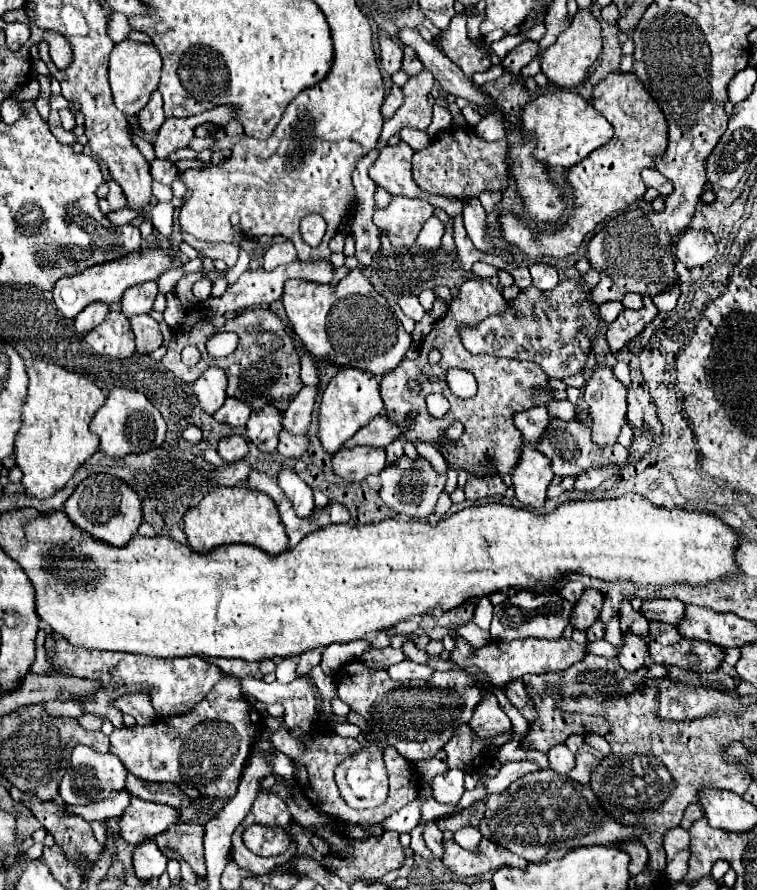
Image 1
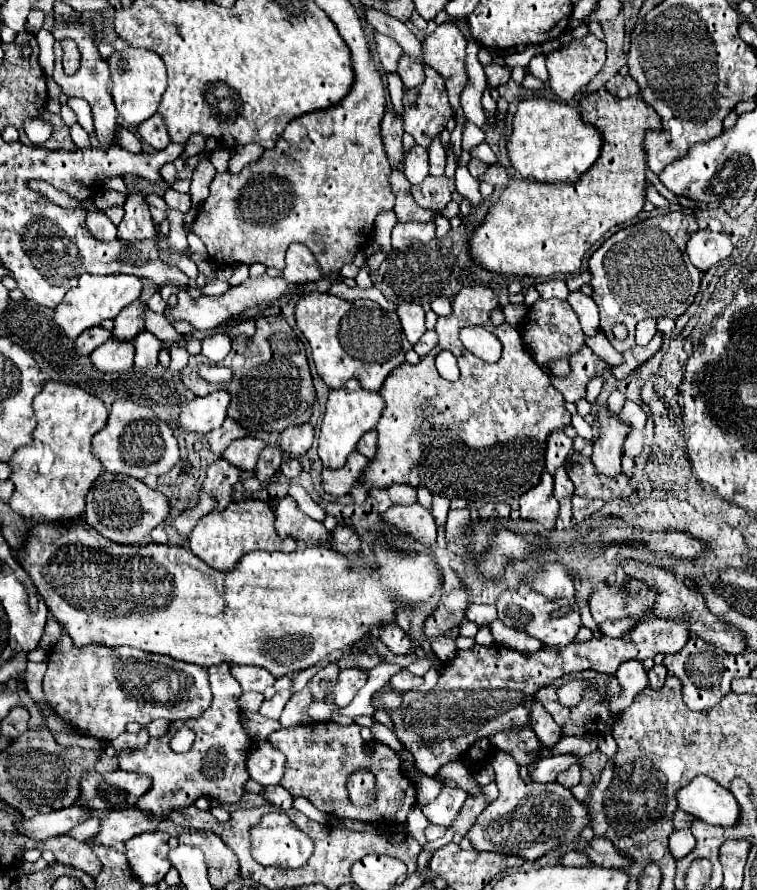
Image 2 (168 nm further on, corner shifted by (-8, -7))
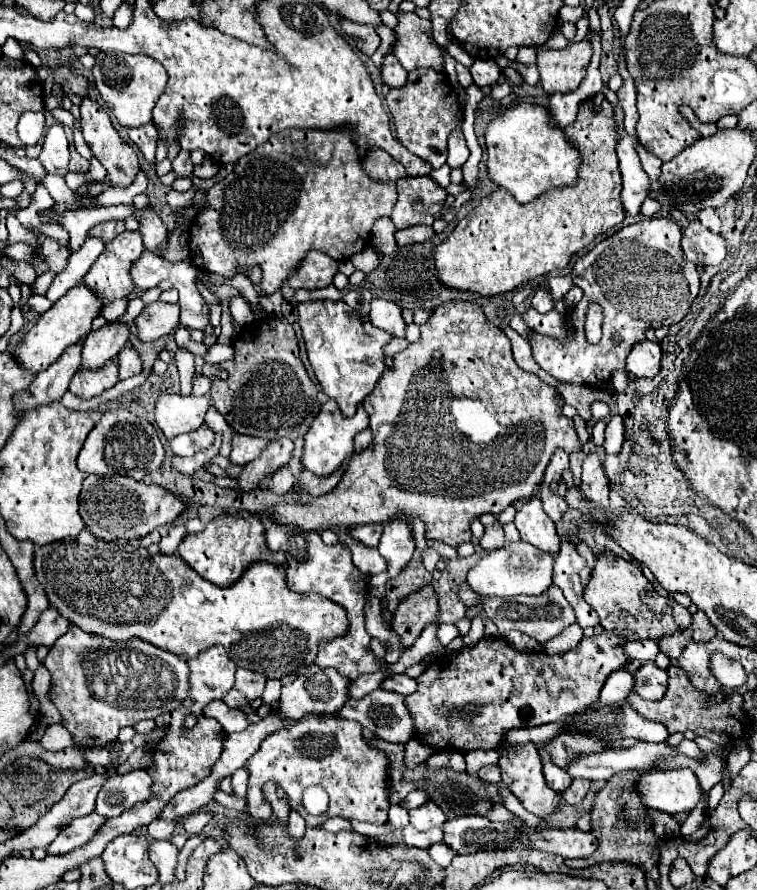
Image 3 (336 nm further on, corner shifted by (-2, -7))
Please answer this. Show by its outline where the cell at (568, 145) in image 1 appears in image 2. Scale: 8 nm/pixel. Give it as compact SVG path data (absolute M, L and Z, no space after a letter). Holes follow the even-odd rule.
M527 99L521 101L513 119L513 131L507 139L507 153L513 169L523 177L531 179L537 183L545 185L555 185L555 183L575 183L599 157L601 151L601 131L583 123L581 115L575 107L569 107L565 103L557 103L551 99Z

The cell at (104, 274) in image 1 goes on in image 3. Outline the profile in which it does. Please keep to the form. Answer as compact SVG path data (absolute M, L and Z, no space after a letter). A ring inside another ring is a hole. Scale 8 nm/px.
M83 281L73 285L59 301L53 303L53 307L49 311L45 311L39 317L35 327L17 345L15 357L17 357L17 361L21 361L21 367L29 369L31 373L39 373L39 371L47 369L65 351L65 347L77 343L81 337L91 333L91 321L101 313L103 305L105 305L103 299L99 295L95 295L95 291L91 287L87 287Z

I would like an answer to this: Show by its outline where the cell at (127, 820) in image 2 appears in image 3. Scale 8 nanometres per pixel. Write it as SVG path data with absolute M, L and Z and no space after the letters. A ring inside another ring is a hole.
M91 813L79 819L73 819L61 833L59 837L47 847L49 855L67 855L77 847L87 845L93 835L99 831L99 827L103 827L103 823L107 821L107 817L99 815L99 813Z

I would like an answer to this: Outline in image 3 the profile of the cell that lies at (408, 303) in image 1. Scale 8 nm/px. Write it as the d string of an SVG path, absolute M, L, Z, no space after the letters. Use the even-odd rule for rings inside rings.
M373 299L369 319L375 327L393 333L395 337L405 337L405 321L401 315L401 307L387 299Z

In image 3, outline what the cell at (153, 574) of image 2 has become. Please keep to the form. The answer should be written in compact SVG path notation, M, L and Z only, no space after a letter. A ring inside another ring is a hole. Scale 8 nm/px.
M83 529L75 539L63 539L35 547L35 577L43 585L49 603L85 633L95 633L111 641L129 641L139 637L163 651L193 659L213 645L223 645L229 659L243 669L267 673L269 679L281 679L309 667L321 643L341 637L347 631L345 607L323 599L319 593L295 593L287 587L287 573L279 565L251 563L241 579L231 587L217 587L201 579L179 555L151 555L145 547L107 543Z

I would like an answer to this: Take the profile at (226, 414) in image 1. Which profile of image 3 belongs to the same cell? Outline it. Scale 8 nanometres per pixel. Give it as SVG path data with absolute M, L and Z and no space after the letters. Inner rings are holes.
M215 433L215 441L213 441L213 445L211 445L209 449L201 450L195 453L193 457L173 457L173 467L175 467L177 471L181 471L183 475L193 475L193 473L199 471L209 459L213 459L213 457L219 453L221 443L223 443L223 435L221 435L221 433Z

